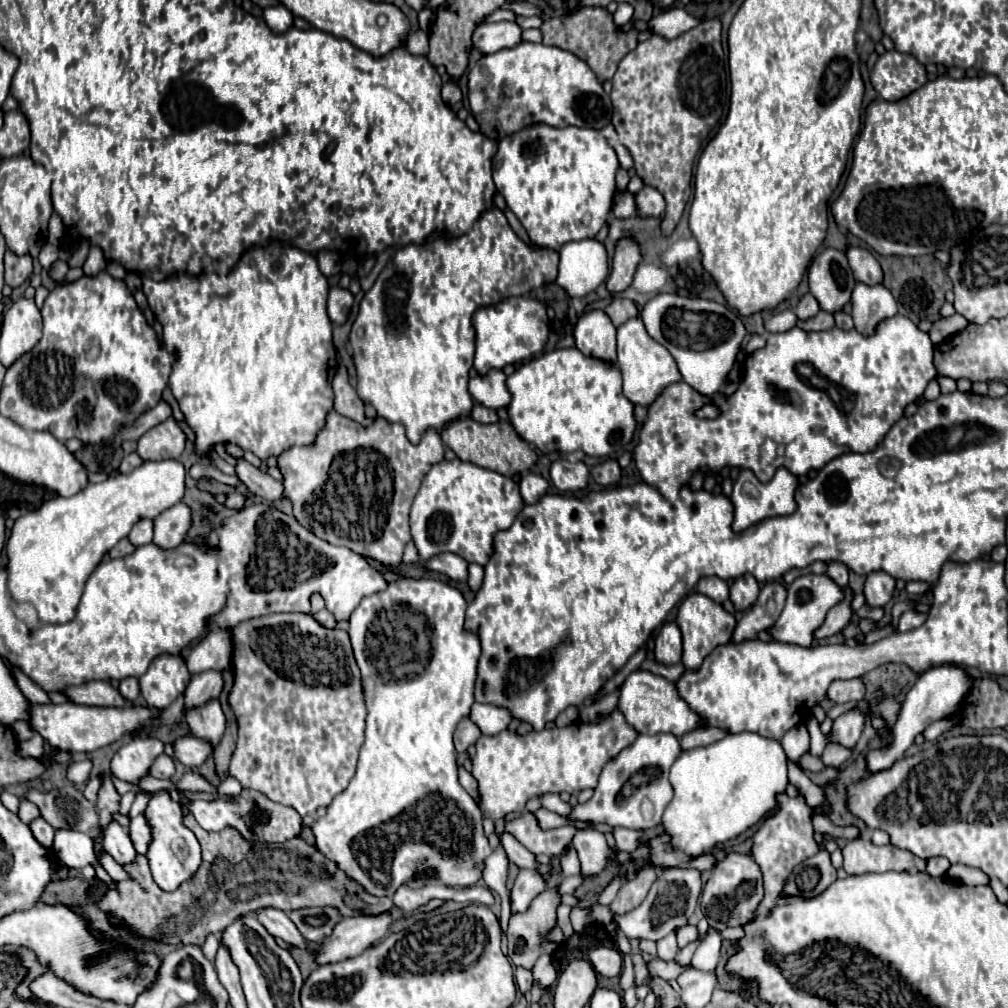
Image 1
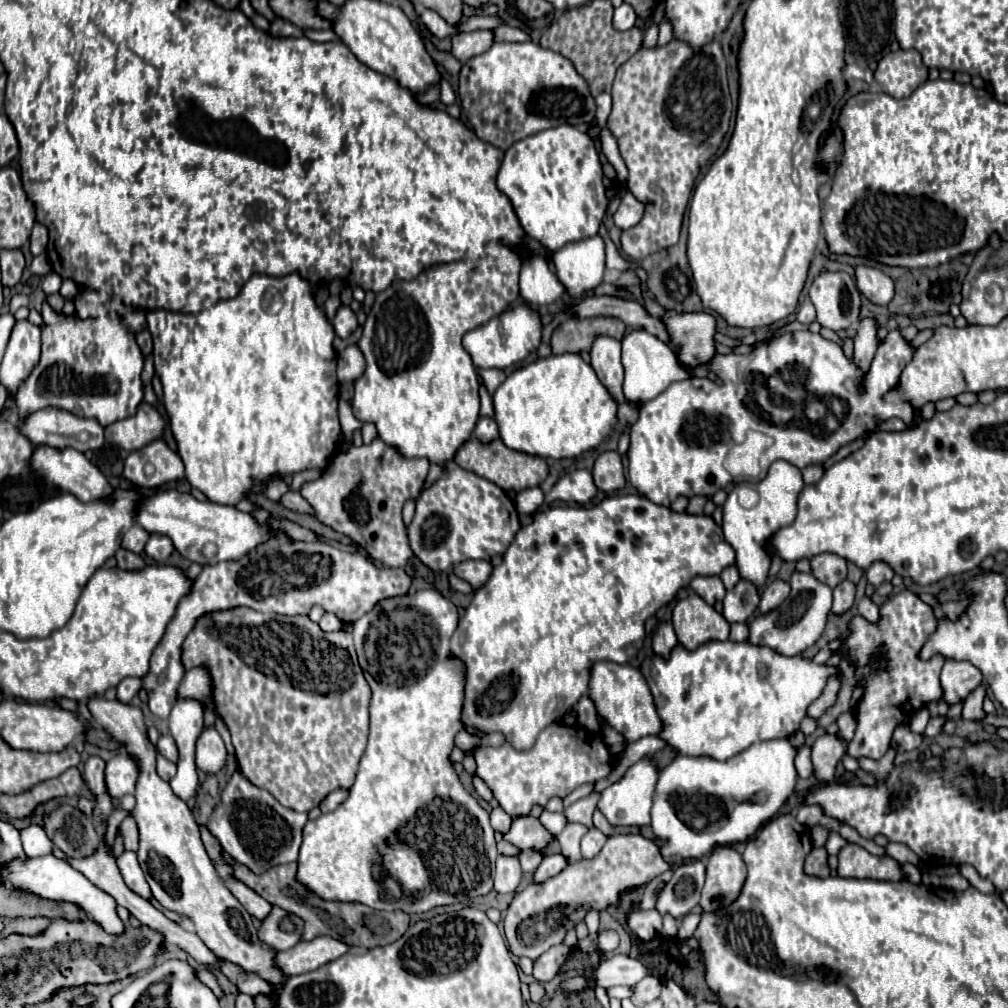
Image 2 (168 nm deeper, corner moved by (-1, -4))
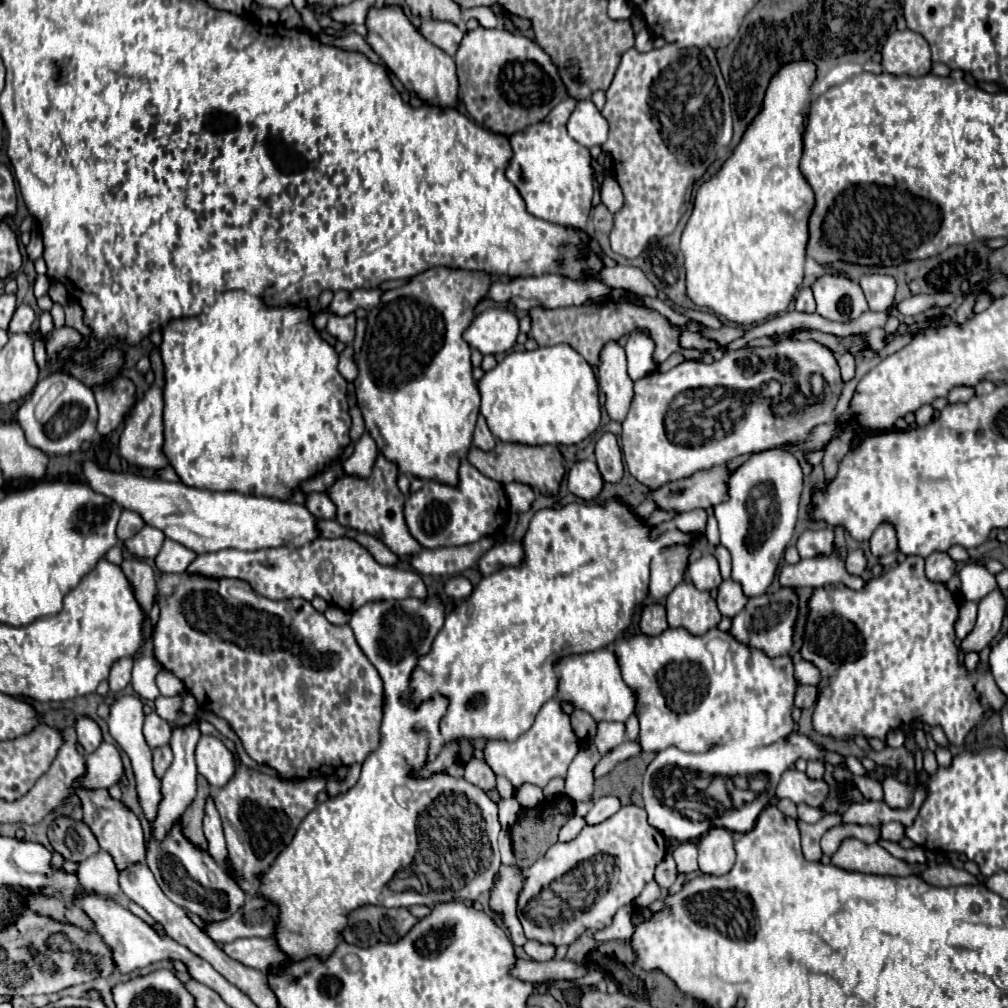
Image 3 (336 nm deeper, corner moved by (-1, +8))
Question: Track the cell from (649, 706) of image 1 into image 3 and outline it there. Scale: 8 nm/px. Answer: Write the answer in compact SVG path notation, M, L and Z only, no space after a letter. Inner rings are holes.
M602 648L596 652L586 652L580 656L568 656L568 660L560 660L560 692L558 692L560 700L568 700L572 702L576 708L588 712L596 722L608 720L608 722L626 722L634 712L636 712L636 690L632 690L624 680L622 680L622 672L620 672L620 662L614 654L612 648Z

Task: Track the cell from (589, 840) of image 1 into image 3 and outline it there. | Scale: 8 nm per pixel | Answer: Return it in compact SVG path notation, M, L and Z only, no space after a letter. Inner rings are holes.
M604 796L594 802L592 810L584 816L584 820L586 820L586 824L596 826L596 824L608 820L610 816L614 816L618 810L620 810L620 800L616 796Z

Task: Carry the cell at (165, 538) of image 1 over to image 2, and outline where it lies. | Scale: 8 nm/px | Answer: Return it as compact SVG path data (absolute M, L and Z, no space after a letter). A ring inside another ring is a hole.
M150 534L150 540L144 546L144 554L154 562L164 562L172 552L174 552L172 540L168 540L168 536L160 536L160 534Z

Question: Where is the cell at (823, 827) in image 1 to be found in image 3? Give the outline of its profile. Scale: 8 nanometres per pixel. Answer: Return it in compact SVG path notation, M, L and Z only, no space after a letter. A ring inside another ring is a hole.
M888 822L880 828L880 836L884 840L892 840L892 842L898 842L902 836L904 836L904 826L900 822Z

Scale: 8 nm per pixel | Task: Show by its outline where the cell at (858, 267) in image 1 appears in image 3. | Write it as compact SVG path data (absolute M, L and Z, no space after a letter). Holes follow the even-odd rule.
M864 274L860 278L860 286L868 300L870 310L886 310L894 304L896 280L886 274Z

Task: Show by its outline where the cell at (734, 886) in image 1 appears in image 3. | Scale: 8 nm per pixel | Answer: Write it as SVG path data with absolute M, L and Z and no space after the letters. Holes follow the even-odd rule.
M710 828L700 840L698 846L698 864L700 872L708 876L724 876L734 866L734 840L726 828Z

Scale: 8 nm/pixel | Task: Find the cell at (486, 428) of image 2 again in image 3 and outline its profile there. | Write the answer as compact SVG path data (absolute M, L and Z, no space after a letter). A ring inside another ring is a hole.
M480 414L478 416L478 424L476 424L476 430L474 430L474 446L476 448L482 448L482 450L492 450L496 444L496 438L492 436L488 424L486 424L486 418Z

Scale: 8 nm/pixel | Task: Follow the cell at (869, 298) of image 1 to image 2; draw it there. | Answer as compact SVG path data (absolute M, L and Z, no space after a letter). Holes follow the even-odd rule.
M866 318L858 324L858 334L854 338L854 364L860 368L862 374L868 372L872 358L876 354L878 342L876 342L876 322L872 318Z

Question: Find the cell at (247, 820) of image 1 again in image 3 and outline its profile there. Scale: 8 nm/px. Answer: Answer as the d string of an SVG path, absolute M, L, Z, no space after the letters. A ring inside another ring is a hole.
M236 758L236 774L226 786L216 790L214 804L222 818L228 858L236 870L234 878L246 894L250 894L256 876L266 872L276 856L292 842L298 824L312 808L316 808L316 796L322 790L324 778L282 782L276 776L244 766Z

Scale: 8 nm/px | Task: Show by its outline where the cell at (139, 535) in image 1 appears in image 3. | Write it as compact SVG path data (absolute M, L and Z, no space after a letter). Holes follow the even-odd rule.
M124 510L120 516L120 522L118 522L116 536L118 536L118 540L124 542L124 540L132 538L136 532L140 532L140 528L144 528L144 520L136 512Z

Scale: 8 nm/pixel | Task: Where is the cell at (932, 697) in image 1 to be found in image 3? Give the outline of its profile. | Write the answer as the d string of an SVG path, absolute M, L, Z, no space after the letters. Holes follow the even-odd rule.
M1000 590L990 592L978 602L978 620L972 628L972 632L960 642L960 652L982 652L994 636L1000 632L1002 626L1002 616L1004 616L1004 596Z

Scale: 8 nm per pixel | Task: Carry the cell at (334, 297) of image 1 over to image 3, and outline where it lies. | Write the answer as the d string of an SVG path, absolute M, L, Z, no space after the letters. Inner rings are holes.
M332 314L326 328L340 342L350 344L354 340L354 326L356 326L356 316L354 314L348 314L348 316L336 316L336 314Z

